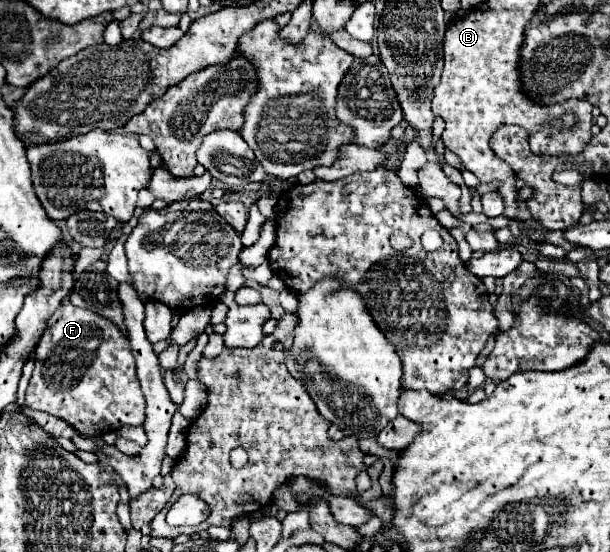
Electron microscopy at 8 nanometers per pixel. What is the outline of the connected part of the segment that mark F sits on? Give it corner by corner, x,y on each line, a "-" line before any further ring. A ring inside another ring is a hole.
70,302
60,304
48,318
42,340
36,346
26,402
34,410
66,420
80,434
92,438
128,424
144,424
144,396
124,332
94,310
78,308

